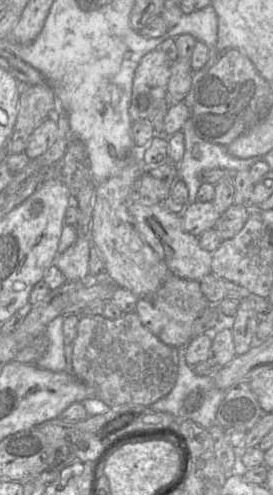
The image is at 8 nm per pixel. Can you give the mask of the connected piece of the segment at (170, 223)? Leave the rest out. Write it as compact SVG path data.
M136 192L128 211L143 239L164 261L171 275L199 282L211 273L212 253L201 248L198 237L185 231L181 214L168 211L162 204L144 205L138 200Z

